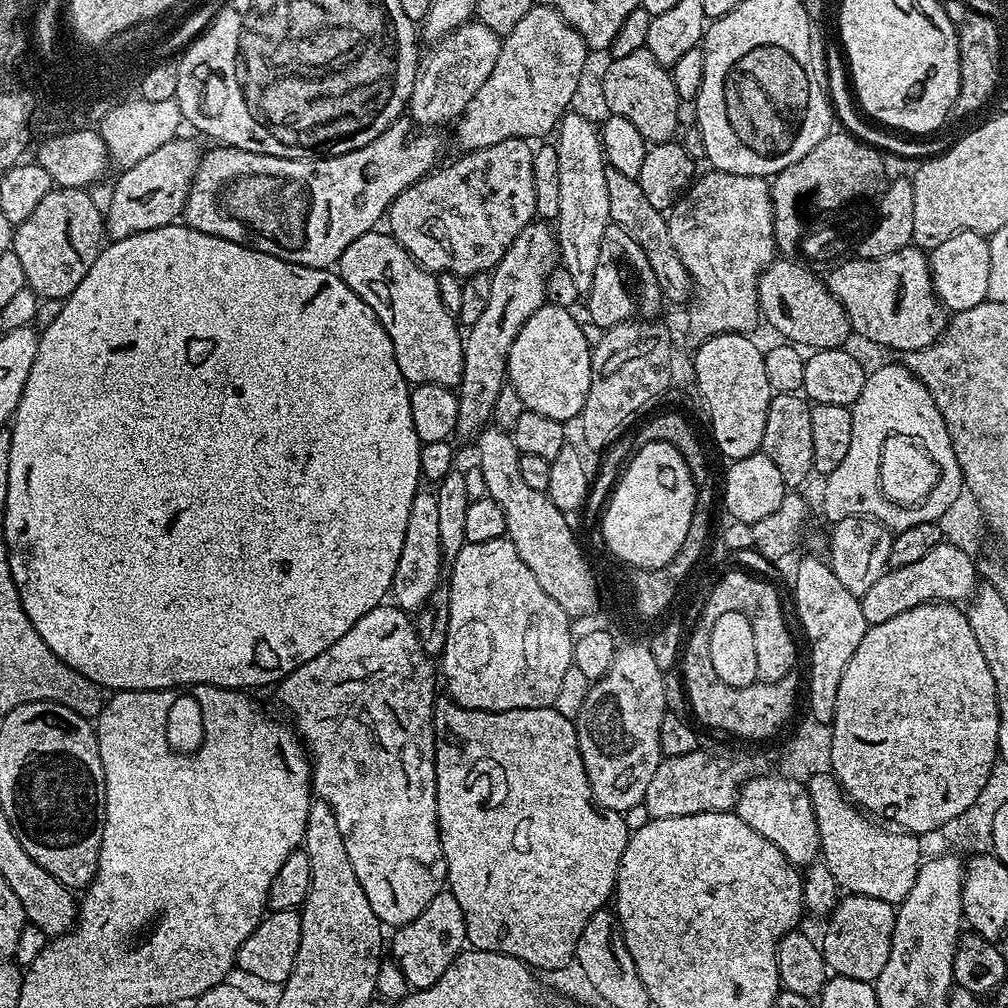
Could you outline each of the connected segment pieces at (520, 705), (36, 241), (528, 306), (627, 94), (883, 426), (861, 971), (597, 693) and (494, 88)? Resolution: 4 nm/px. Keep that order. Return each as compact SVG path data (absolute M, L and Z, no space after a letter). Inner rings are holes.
M507 538L491 540L490 542L466 543L462 550L450 562L450 571L446 576L446 587L448 590L448 637L446 646L442 653L444 660L444 672L442 668L442 684L448 687L447 695L455 704L461 704L463 708L470 710L482 710L483 712L505 712L506 710L522 710L523 708L546 708L556 703L558 686L562 686L562 677L566 670L572 666L572 645L574 643L574 631L568 623L570 617L565 613L558 603L546 594L534 578L533 571L522 562L518 551L514 548L514 542Z
M53 187L51 192L34 206L34 214L26 218L21 224L15 225L12 233L10 251L18 254L18 259L22 261L22 271L26 274L26 285L36 293L37 297L45 301L56 300L63 302L82 282L86 270L94 266L94 258L99 254L102 241L105 239L104 216L102 208L92 201L91 191L82 188L57 188Z
M533 222L525 226L514 238L504 257L497 262L490 275L490 300L486 310L467 329L463 337L464 365L458 385L458 422L455 435L475 441L492 420L494 402L506 387L508 355L518 330L546 302L548 278L558 267L558 249L555 231L547 223Z
M646 47L634 50L634 54L626 54L626 58L609 59L607 63L608 69L600 80L600 96L609 108L607 111L631 122L649 145L669 143L675 137L672 135L676 132L682 108L671 71L663 68Z
M903 363L884 364L865 375L862 394L858 394L850 407L854 422L850 430L850 451L823 481L825 518L835 522L865 516L877 520L893 533L910 526L937 523L964 487L964 475L952 449L946 422L938 406L934 406L930 390L926 390ZM896 440L940 440L940 456L927 464L924 460L916 460L920 456L918 449L896 444ZM896 459L912 461L904 468L903 462ZM927 476L929 485L920 484ZM900 479L913 480L916 484L900 484ZM896 495L908 499L901 508L896 508L895 502L888 497ZM923 496L928 496L928 500L920 500Z
M845 895L837 899L836 909L827 917L822 939L824 961L835 975L874 982L890 958L896 908L869 896Z
M628 642L617 647L614 662L610 662L610 670L606 670L601 680L591 681L586 702L582 702L582 710L574 721L578 734L578 750L586 766L586 778L590 782L593 800L600 808L609 808L621 814L628 814L631 808L639 809L643 805L646 786L650 786L650 778L654 778L654 770L658 770L662 759L658 726L662 726L666 711L665 673L655 661L649 645L644 642L636 643Z
M543 2L537 3L522 19L518 26L510 30L500 42L498 62L490 78L478 89L478 94L470 98L466 110L455 121L456 144L461 153L473 152L486 146L494 146L507 140L531 141L532 136L544 136L559 125L561 116L573 107L572 99L580 88L580 79L584 76L584 67L588 64L590 49L587 42L562 18L562 14L553 8L547 8Z

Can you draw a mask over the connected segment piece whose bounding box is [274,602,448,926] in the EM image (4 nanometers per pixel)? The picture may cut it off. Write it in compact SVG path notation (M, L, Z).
M385 602L370 610L330 650L318 654L318 658L310 658L298 670L290 673L285 680L275 685L276 700L282 707L288 708L292 715L291 723L301 741L306 742L312 766L312 790L319 799L328 803L334 810L334 818L338 818L338 830L342 830L342 838L346 846L346 854L350 854L350 866L354 866L354 874L358 874L358 882L362 882L362 890L366 890L366 899L370 901L370 910L379 918L381 925L399 926L414 922L426 906L430 906L430 898L445 891L448 879L448 867L440 845L440 827L436 824L436 735L432 729L432 710L436 707L438 693L438 672L432 669L433 657L425 654L418 642L418 634L413 617L403 608L392 602Z

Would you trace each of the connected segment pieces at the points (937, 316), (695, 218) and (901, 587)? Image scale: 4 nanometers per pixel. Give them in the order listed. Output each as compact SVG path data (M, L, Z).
M909 246L894 254L886 254L886 258L862 260L849 258L842 266L833 268L827 273L828 288L842 302L846 314L852 323L853 333L872 344L881 344L884 348L893 348L897 354L922 350L930 346L944 332L949 322L946 309L936 299L936 291L932 289L932 271L928 265L925 249Z
M708 170L699 180L700 177L667 213L670 242L678 258L682 258L682 266L692 275L694 285L694 295L686 308L688 332L696 335L700 342L723 332L755 333L756 323L759 325L762 320L758 302L760 275L778 256L769 181L762 176L739 176L715 170Z
M941 542L930 550L930 554L918 558L918 562L889 568L882 578L878 578L878 582L874 582L874 586L870 586L870 590L866 590L866 594L859 596L866 622L870 626L890 622L890 618L898 618L898 614L906 614L906 610L914 610L914 606L923 604L967 601L978 587L977 561L971 558L967 551L958 546Z

